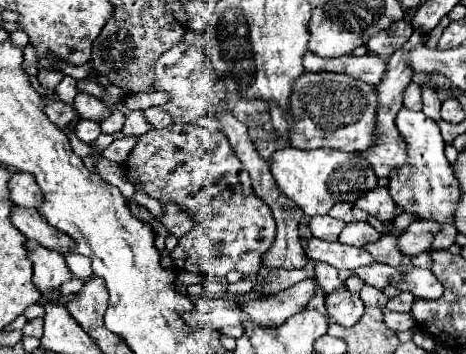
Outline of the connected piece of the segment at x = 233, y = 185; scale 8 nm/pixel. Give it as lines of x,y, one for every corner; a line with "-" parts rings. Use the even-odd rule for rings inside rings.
173,123
165,129
153,129
139,137
137,145
133,147
129,161
127,161
127,179
135,183
139,179
143,183
143,189
149,197
155,197
159,201
175,201
177,205
185,207
187,213
195,215
195,231
187,233
179,239
177,247
171,251
175,269
179,271
191,271
191,273
205,273
211,277
225,277
229,271
241,271
245,275
257,275
261,269
261,259
275,241
275,219
267,203
259,199
251,187
251,179
243,167
243,163
237,159
235,151
231,149
229,139
223,135
223,131
209,131
201,125
193,123
-
137,171
133,177
131,173

